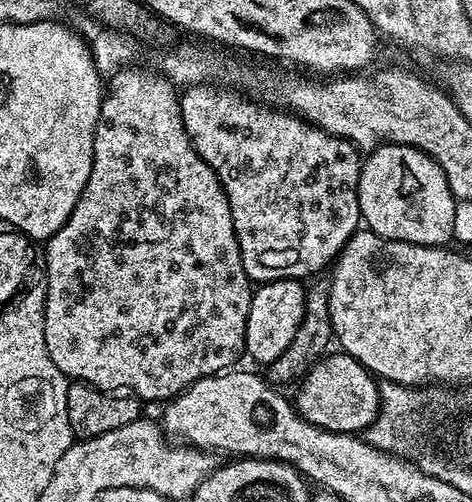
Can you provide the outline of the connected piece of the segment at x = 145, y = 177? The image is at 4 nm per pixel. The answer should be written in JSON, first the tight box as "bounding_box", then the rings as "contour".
{"bounding_box":[43,69,254,401],"contour":[[[122,69],[112,76],[108,84],[108,94],[101,100],[101,112],[95,133],[95,153],[91,165],[91,177],[63,229],[59,229],[50,239],[44,240],[43,258],[47,273],[47,297],[45,298],[45,340],[51,361],[70,380],[88,383],[100,391],[110,393],[132,393],[142,401],[176,399],[192,383],[209,375],[222,374],[234,366],[237,358],[242,358],[245,350],[245,330],[247,313],[251,309],[254,288],[243,269],[239,253],[239,241],[235,237],[235,225],[231,221],[231,205],[219,177],[199,157],[189,140],[187,129],[181,116],[179,91],[164,74],[153,71],[133,71]]]}

